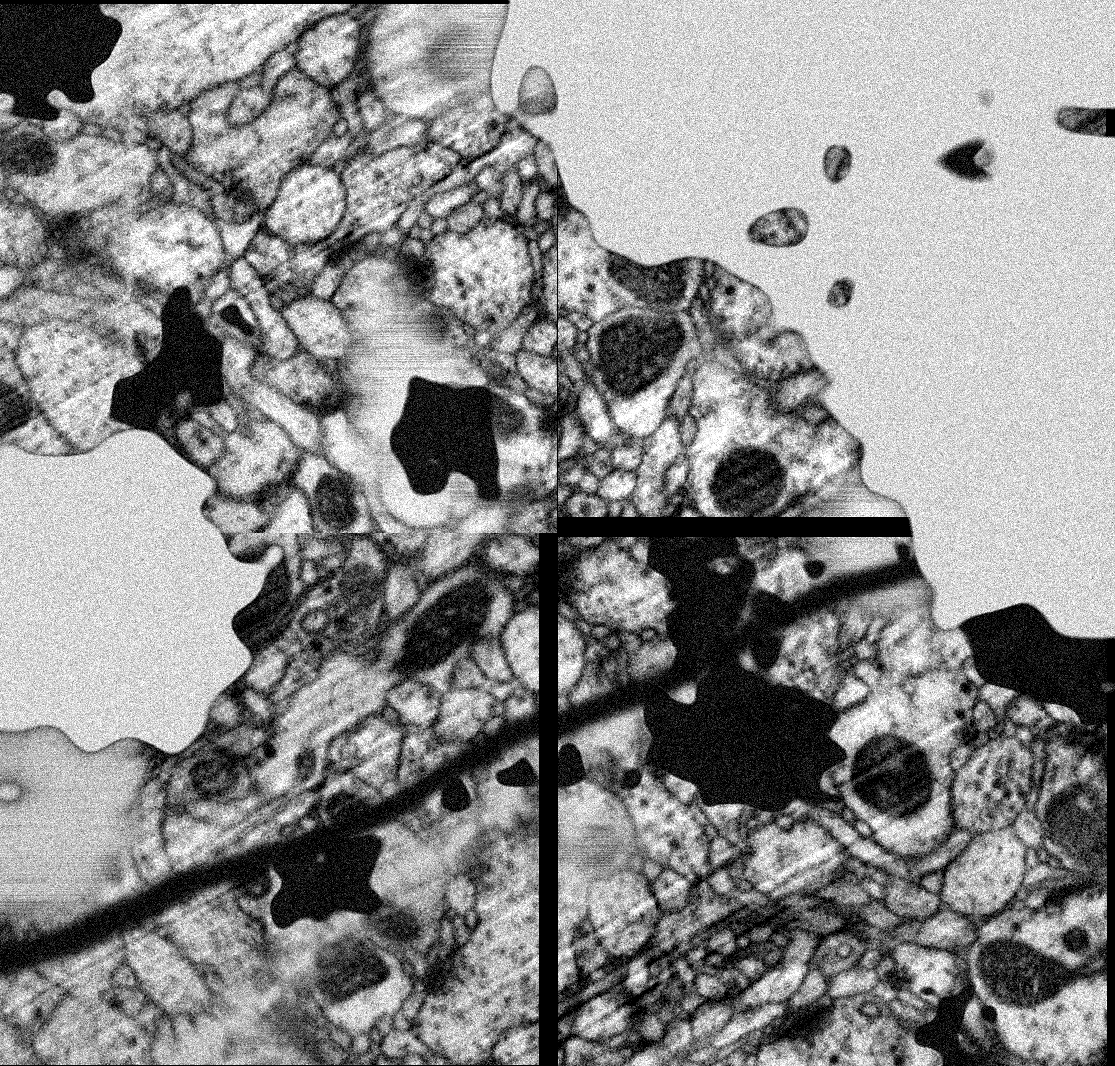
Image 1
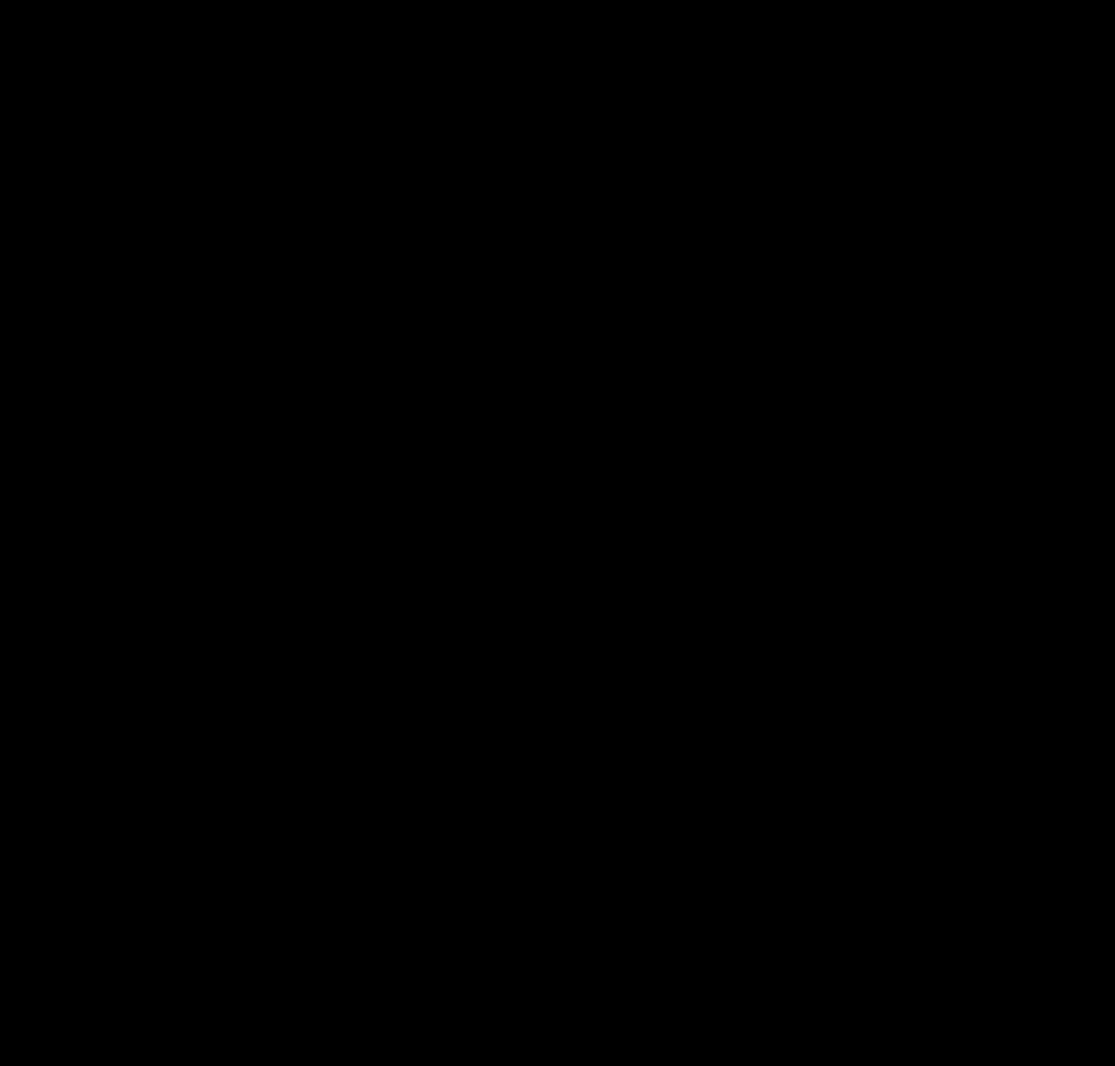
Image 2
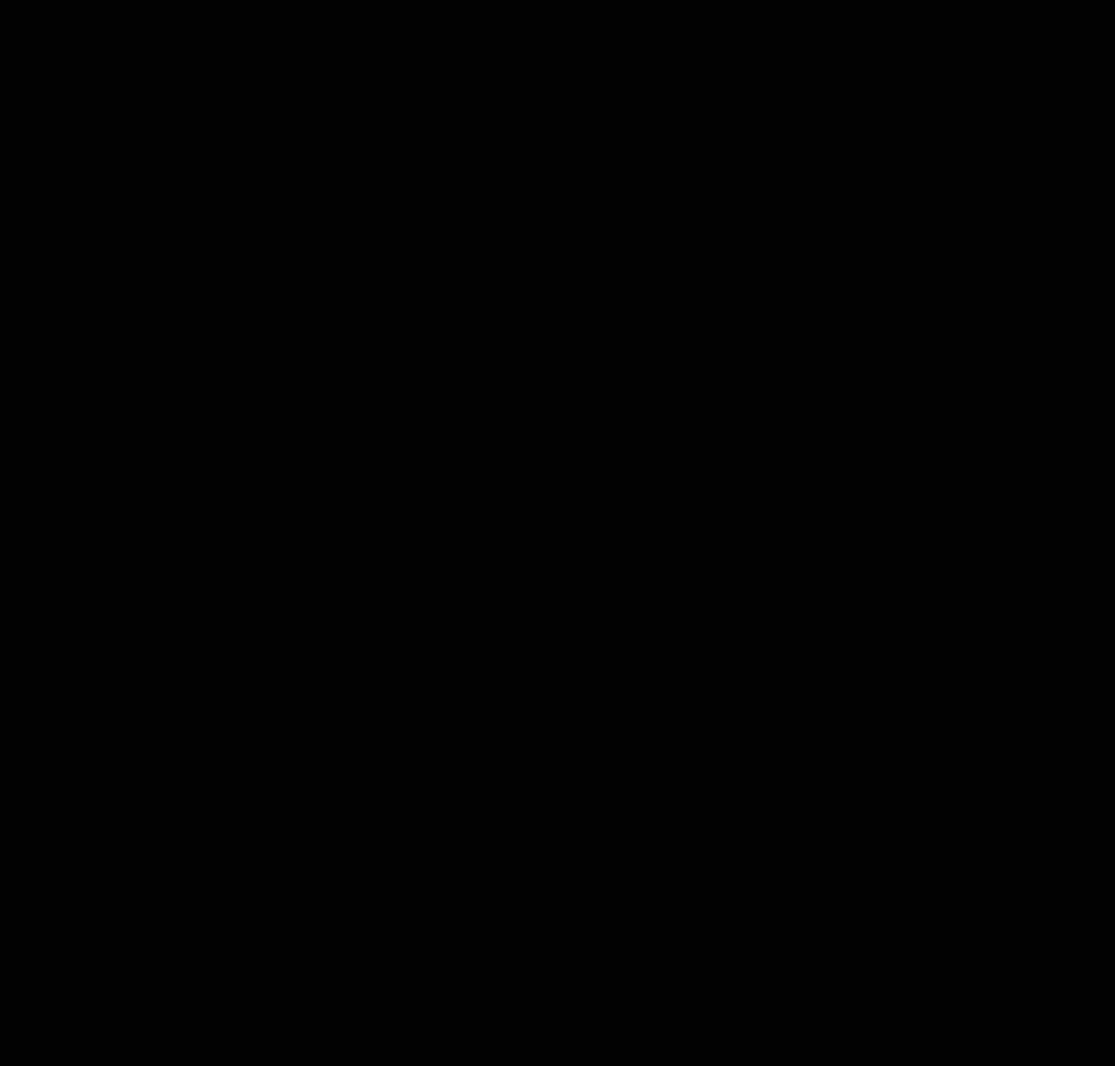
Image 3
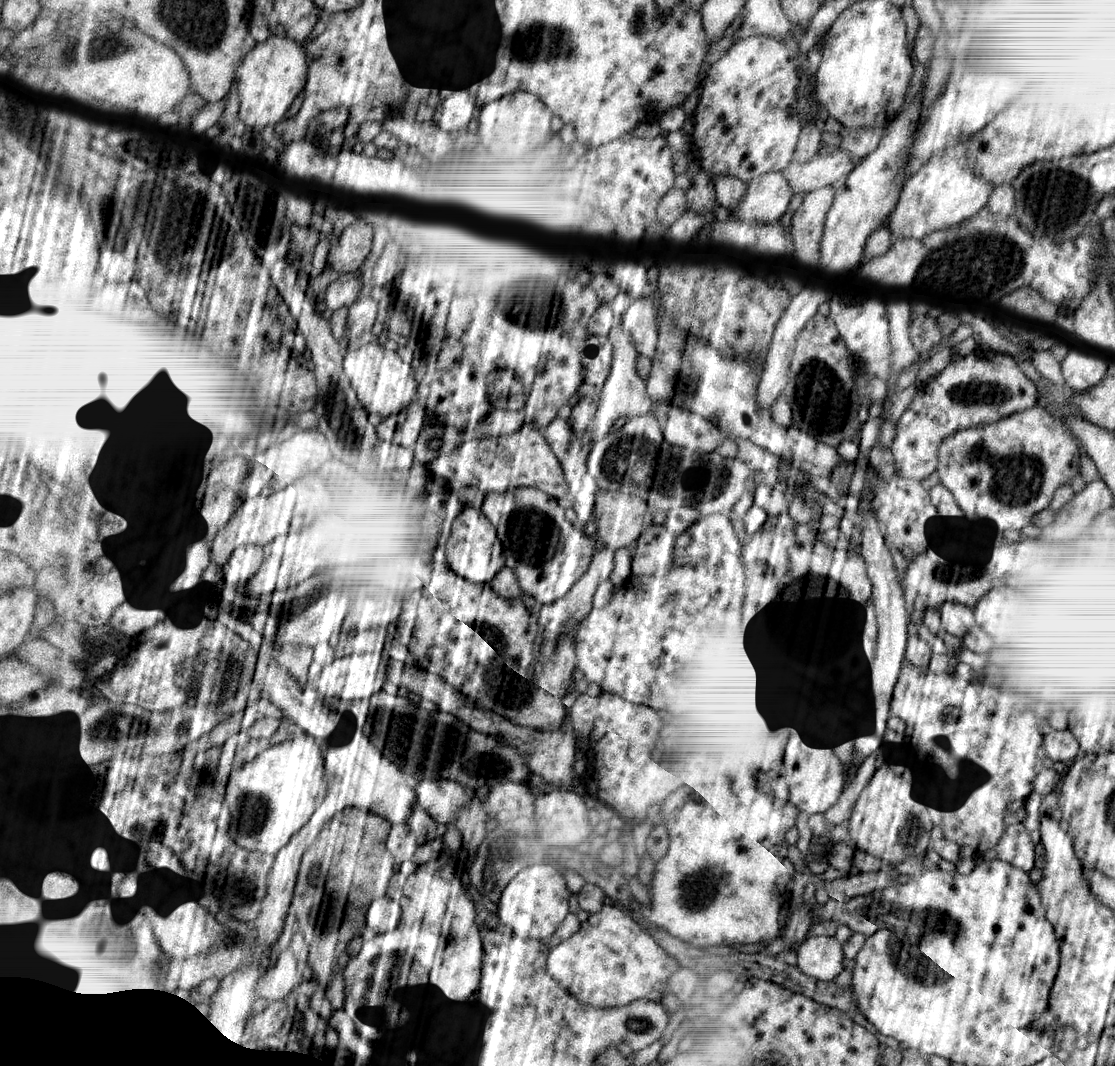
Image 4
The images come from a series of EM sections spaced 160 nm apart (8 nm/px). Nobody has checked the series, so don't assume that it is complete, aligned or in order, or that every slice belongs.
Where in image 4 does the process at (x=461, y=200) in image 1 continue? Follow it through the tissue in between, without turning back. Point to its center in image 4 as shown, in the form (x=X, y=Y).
(x=455, y=114)

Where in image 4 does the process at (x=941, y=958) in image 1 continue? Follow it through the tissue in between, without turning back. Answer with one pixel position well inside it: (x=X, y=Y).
(x=822, y=957)

